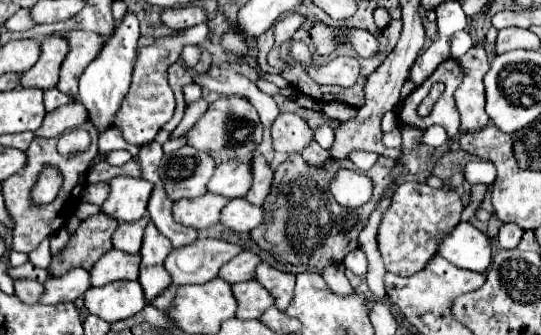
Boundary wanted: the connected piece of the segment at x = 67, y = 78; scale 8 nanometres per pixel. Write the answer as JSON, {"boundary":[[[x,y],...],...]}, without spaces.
{"boundary":[[[66,31],[66,33],[56,33],[56,35],[64,37],[70,47],[70,51],[62,63],[60,81],[56,87],[62,93],[76,95],[78,93],[76,81],[80,79],[80,73],[86,69],[86,65],[92,59],[96,59],[96,55],[100,53],[100,49],[104,45],[104,37],[98,33],[88,33],[88,31]]]}

